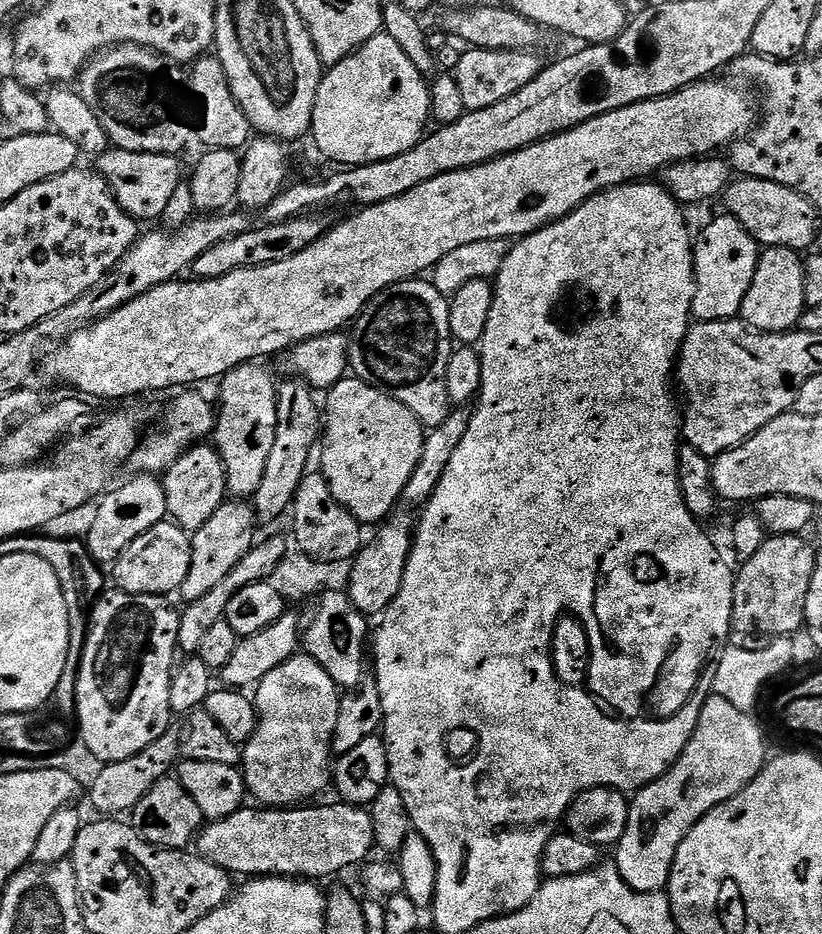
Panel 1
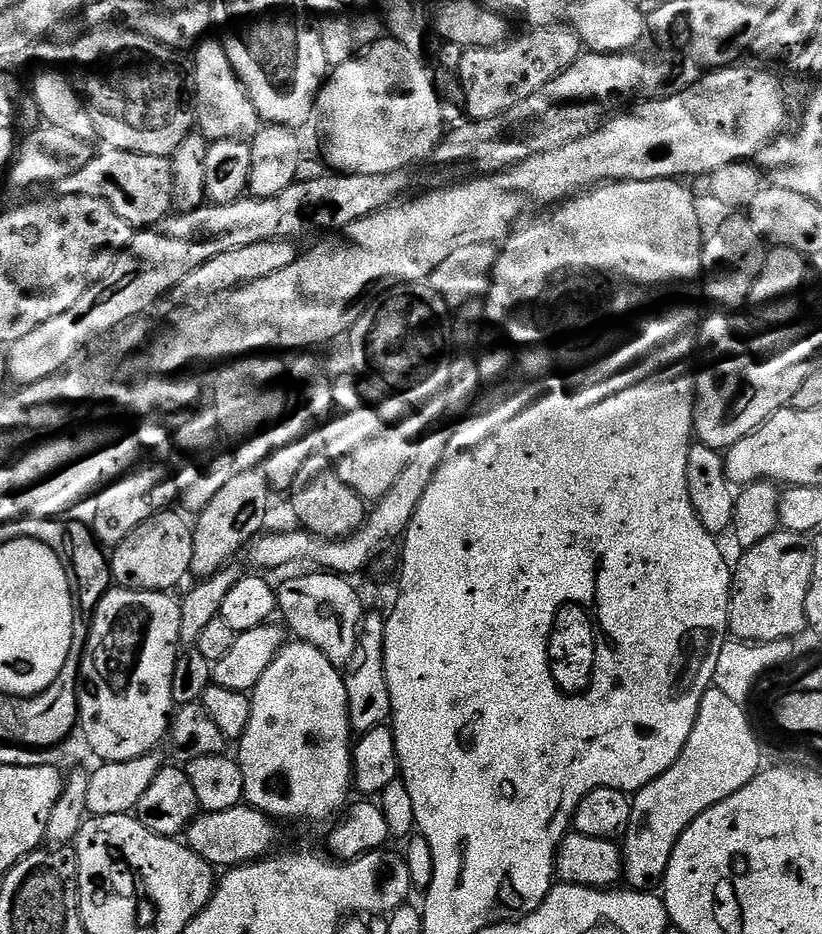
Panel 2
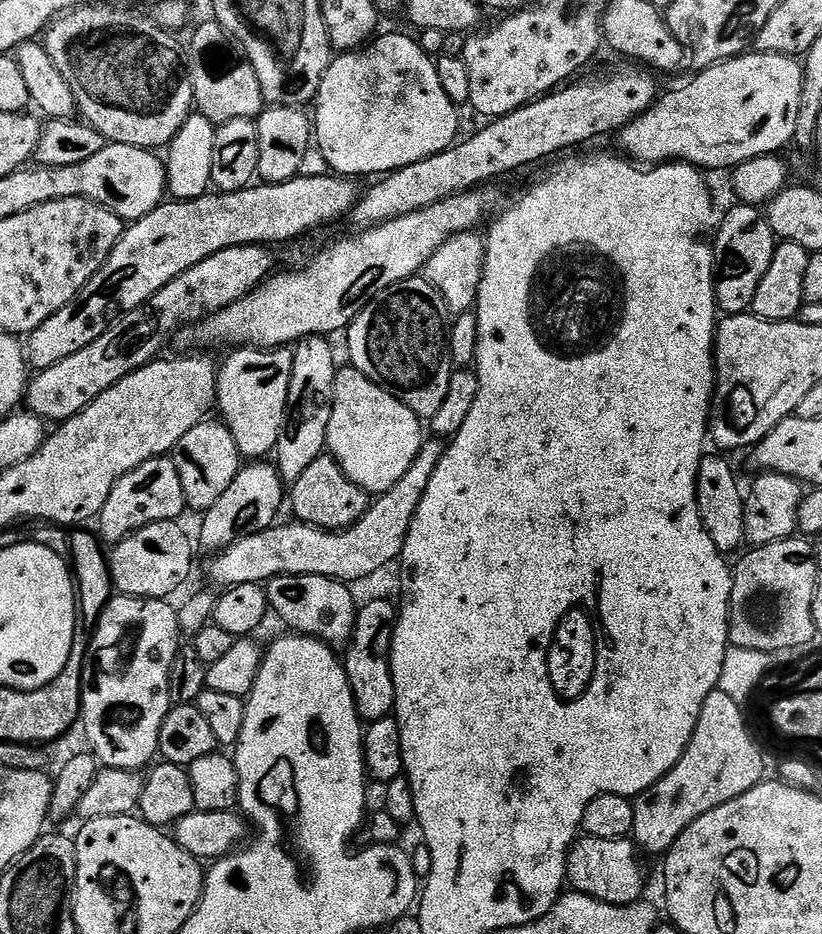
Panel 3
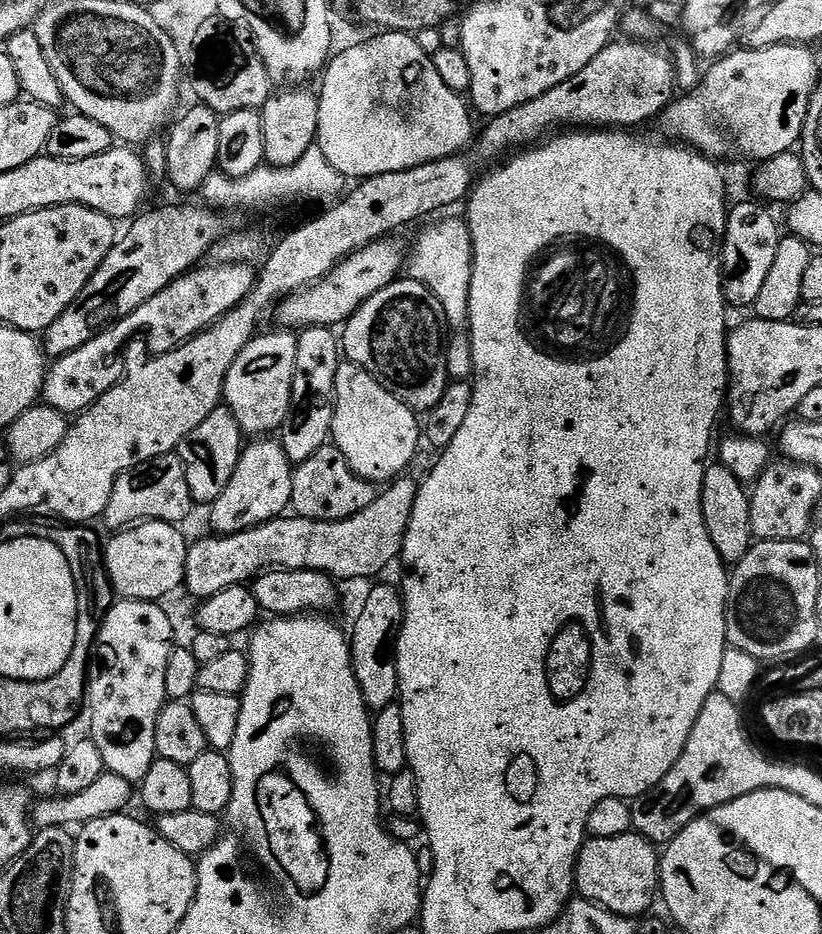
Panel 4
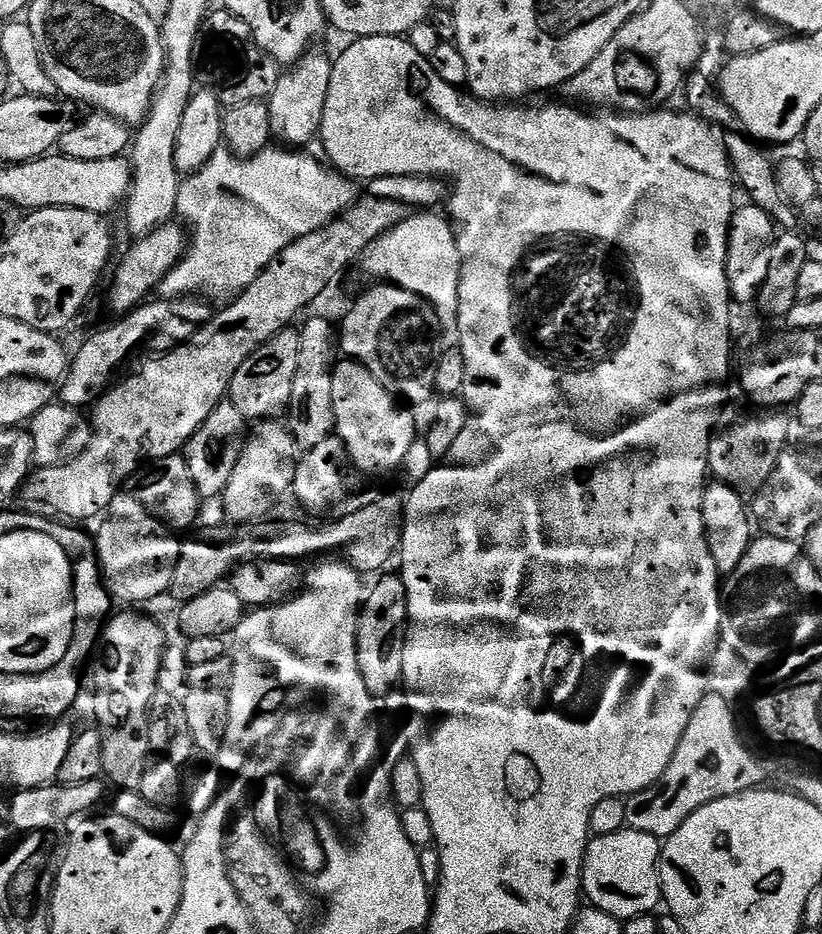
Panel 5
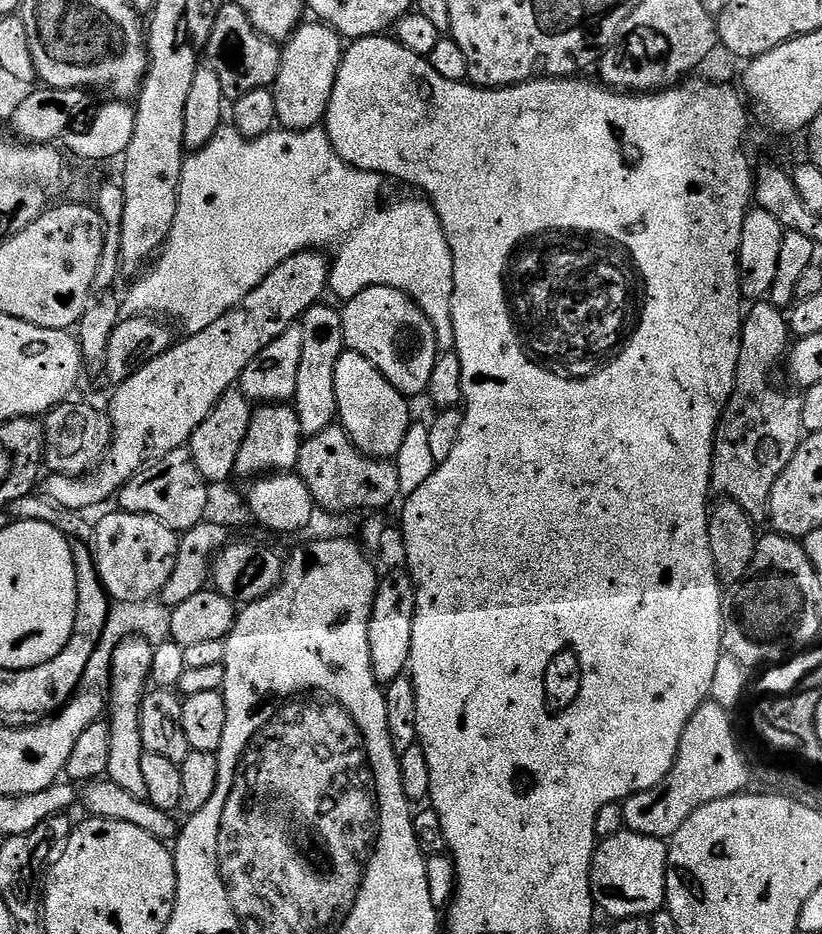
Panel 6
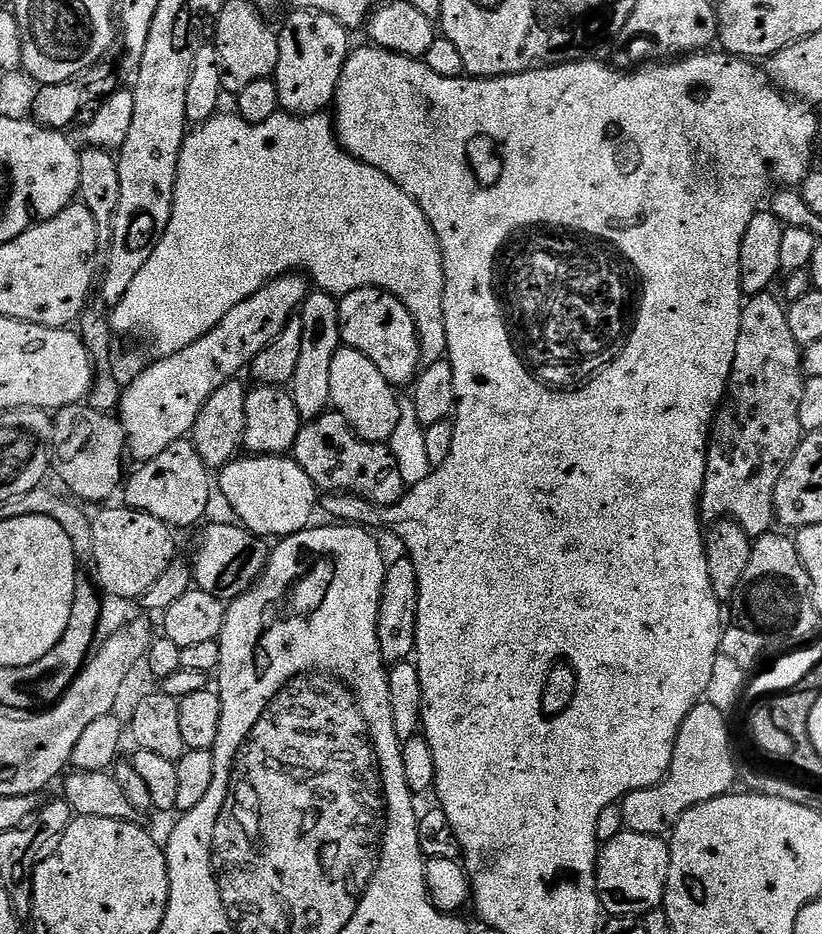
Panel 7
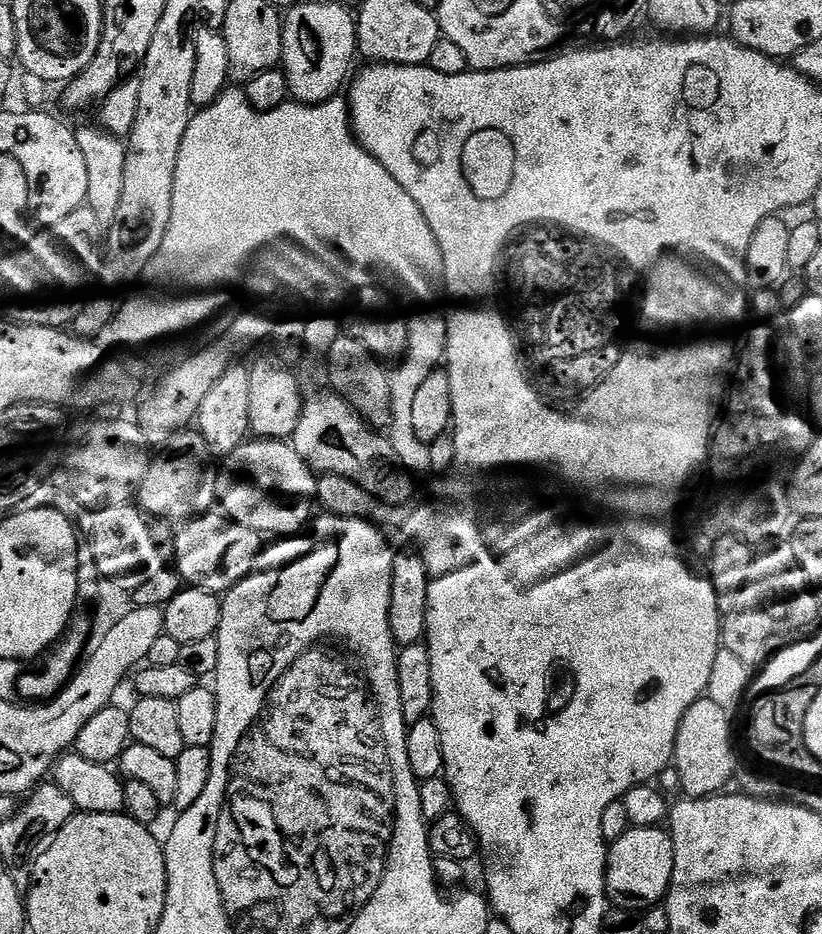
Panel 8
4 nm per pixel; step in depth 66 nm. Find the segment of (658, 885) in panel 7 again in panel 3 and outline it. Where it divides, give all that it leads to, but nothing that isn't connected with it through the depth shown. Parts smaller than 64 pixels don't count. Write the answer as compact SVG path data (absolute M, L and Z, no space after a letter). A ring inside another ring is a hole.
M581 835L568 850L567 887L607 904L637 903L644 892L644 868L640 865L640 859L641 853L631 839Z

